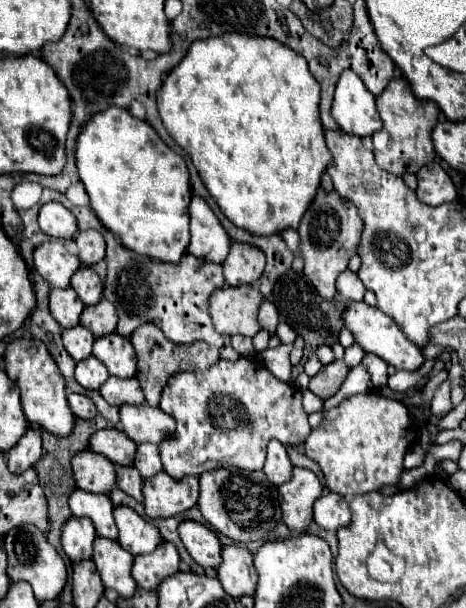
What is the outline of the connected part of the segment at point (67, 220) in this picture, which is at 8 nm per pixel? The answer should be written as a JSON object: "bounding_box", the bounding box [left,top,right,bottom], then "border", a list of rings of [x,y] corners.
{"bounding_box":[38,203,78,239],"border":[[[44,203],[40,207],[40,215],[38,215],[38,223],[40,229],[50,235],[50,237],[58,237],[58,239],[74,239],[78,233],[78,225],[76,225],[76,217],[62,205],[62,203]]]}

